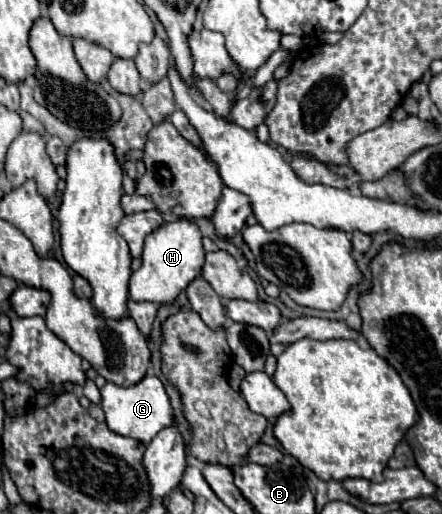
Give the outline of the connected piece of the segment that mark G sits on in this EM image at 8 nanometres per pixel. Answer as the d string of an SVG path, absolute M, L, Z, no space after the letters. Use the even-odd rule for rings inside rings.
M146 374L138 384L132 386L118 386L112 382L106 382L104 388L100 388L102 394L102 410L106 412L106 424L112 432L122 436L132 436L144 444L148 444L162 428L172 424L172 406L170 398L164 390L164 384L158 376Z

